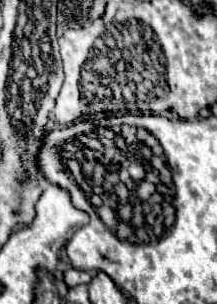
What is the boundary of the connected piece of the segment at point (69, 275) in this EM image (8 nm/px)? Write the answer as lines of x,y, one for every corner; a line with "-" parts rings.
67,268
65,270
65,284
69,288
77,286
77,284
89,284
91,282
91,274
85,270
77,270
77,268

